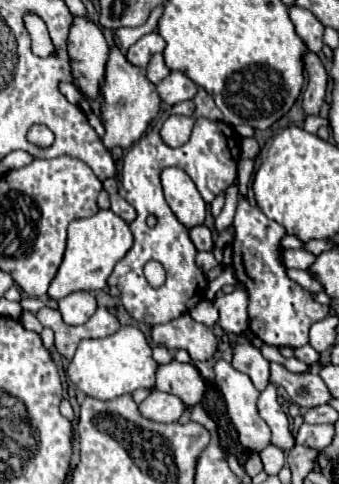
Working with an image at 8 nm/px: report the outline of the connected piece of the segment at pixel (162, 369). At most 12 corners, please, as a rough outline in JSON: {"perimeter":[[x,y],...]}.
{"perimeter":[[192,363],[158,365],[156,389],[178,395],[186,405],[200,403],[204,379]]}

